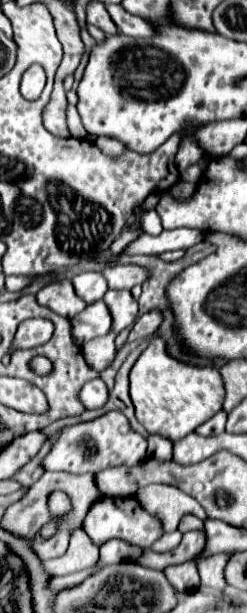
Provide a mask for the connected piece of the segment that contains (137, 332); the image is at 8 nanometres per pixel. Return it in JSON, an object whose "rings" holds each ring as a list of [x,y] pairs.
{"rings":[[[156,310],[140,316],[140,318],[136,320],[136,324],[132,326],[132,330],[130,330],[130,334],[128,334],[127,342],[134,342],[138,340],[138,338],[144,338],[144,336],[152,334],[152,332],[160,326],[160,322],[162,322],[162,316],[160,316],[160,312],[156,312]]]}

